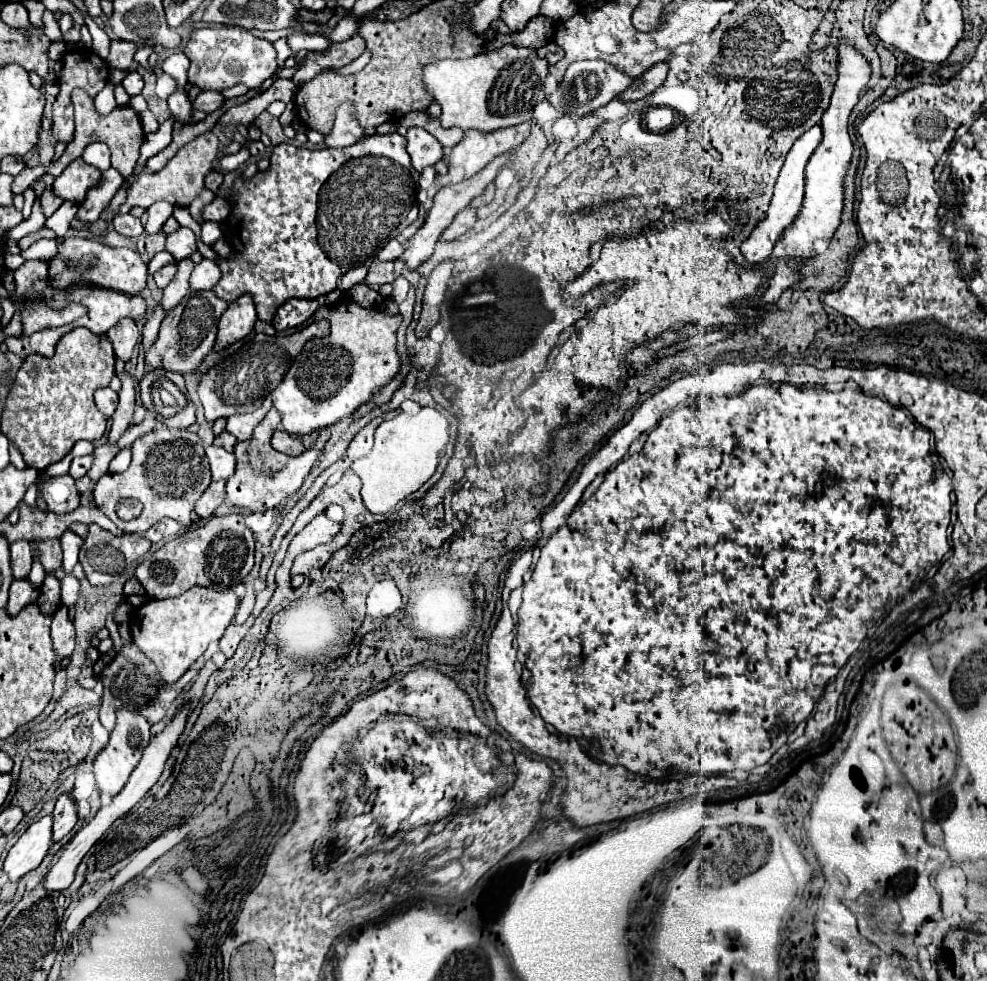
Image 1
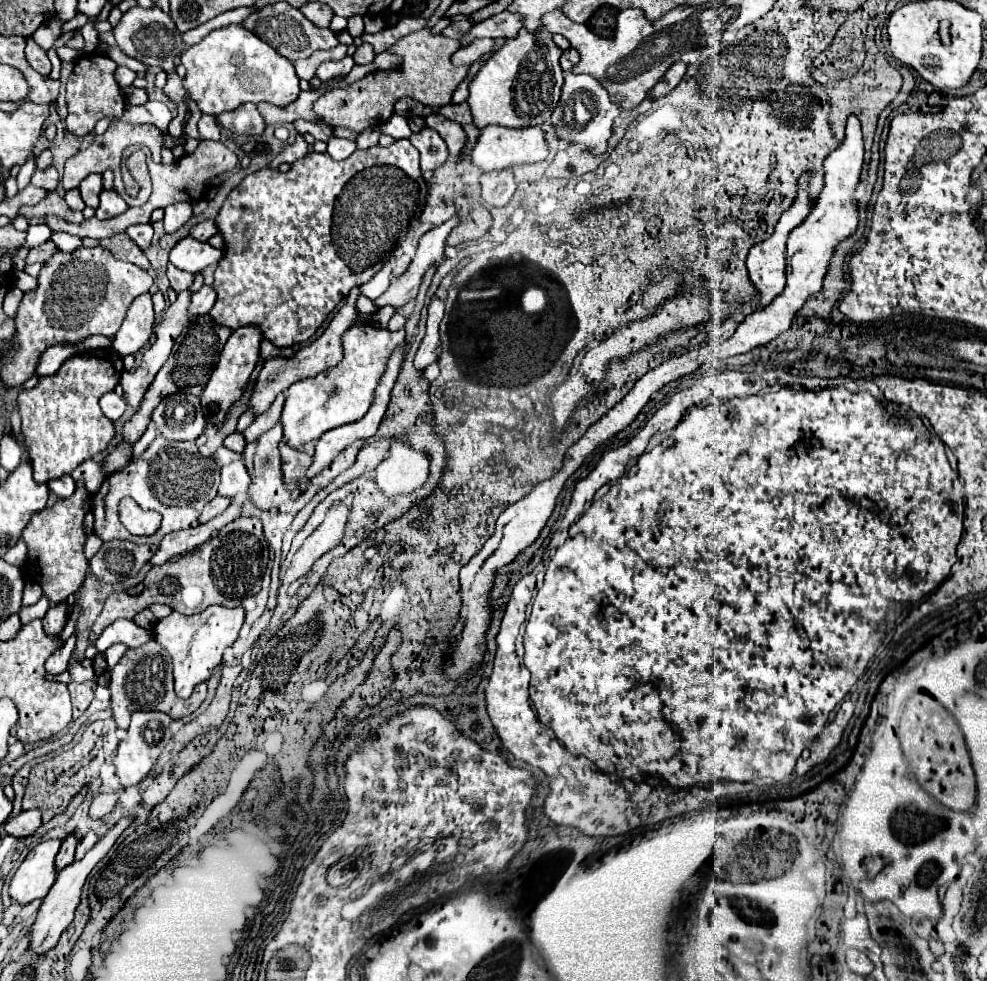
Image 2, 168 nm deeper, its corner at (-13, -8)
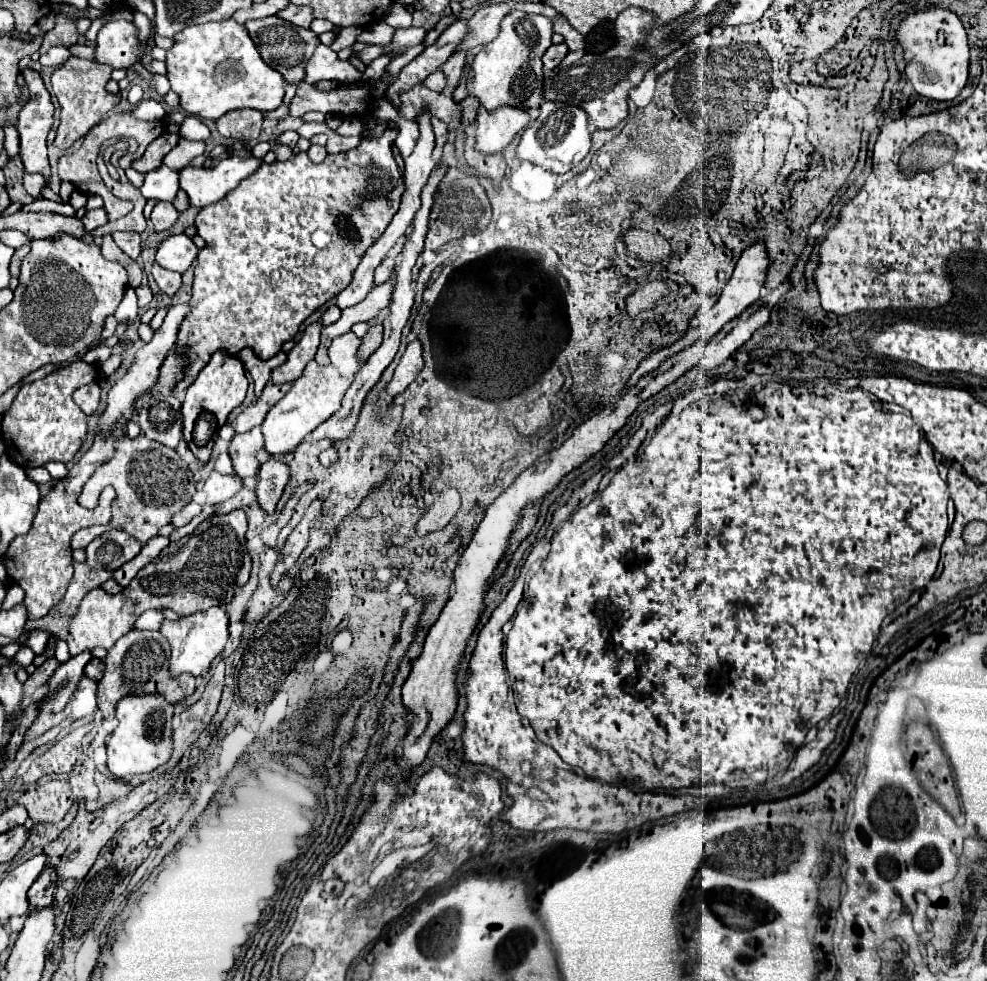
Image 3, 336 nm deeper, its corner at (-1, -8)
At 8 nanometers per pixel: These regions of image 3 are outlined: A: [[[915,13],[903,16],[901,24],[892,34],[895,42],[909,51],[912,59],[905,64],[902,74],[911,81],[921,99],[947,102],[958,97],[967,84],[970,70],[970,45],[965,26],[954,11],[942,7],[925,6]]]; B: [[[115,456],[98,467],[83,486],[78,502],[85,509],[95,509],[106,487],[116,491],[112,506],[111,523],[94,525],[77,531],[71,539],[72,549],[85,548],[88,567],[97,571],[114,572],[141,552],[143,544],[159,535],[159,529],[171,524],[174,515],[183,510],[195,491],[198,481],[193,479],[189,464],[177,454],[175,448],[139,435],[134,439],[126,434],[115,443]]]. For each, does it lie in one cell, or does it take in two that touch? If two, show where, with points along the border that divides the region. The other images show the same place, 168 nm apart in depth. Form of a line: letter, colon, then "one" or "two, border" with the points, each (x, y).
A: one
B: two, border (142, 544), (132, 534), (112, 528), (97, 536), (86, 548)

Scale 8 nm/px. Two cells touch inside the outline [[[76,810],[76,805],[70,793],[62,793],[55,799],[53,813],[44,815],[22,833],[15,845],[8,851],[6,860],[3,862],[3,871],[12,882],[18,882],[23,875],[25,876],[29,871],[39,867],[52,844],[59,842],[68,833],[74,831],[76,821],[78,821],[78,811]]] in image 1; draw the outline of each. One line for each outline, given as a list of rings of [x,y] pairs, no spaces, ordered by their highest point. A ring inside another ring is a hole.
[[[62,793],[55,799],[55,806],[51,816],[53,817],[53,843],[63,839],[68,833],[74,831],[78,821],[78,811],[70,793]]]
[[[46,814],[26,829],[8,851],[3,871],[12,882],[40,866],[53,844],[53,817]]]

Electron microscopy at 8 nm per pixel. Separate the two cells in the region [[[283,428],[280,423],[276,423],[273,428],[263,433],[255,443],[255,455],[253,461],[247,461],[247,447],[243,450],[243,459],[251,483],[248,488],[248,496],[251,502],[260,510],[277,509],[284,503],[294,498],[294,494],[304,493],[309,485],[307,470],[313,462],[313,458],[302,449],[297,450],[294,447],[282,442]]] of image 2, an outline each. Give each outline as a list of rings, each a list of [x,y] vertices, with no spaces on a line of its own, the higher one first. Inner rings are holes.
[[[276,423],[273,428],[256,440],[253,461],[247,461],[247,447],[243,450],[242,462],[251,478],[247,495],[260,510],[277,509],[294,498],[294,494],[286,486],[282,475],[278,448],[282,440],[282,425]]]
[[[285,442],[280,443],[278,448],[282,463],[282,475],[286,486],[295,495],[304,493],[310,483],[307,478],[307,470],[311,466],[313,458],[304,453],[302,449],[297,450]]]

